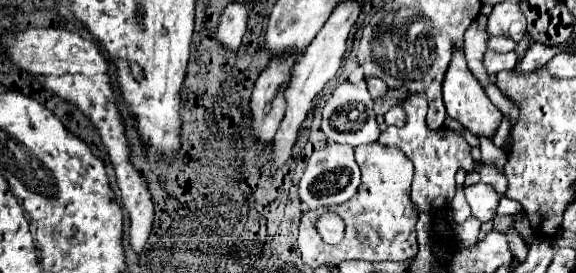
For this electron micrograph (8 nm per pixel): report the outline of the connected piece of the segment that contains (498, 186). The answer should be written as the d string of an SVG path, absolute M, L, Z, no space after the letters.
M478 162L476 166L478 166L478 172L480 172L482 180L484 180L486 184L492 184L494 190L496 190L500 196L504 196L504 190L508 188L508 182L506 182L504 172L502 172L502 170L494 170L492 166L486 166L486 164L482 164L482 162Z

